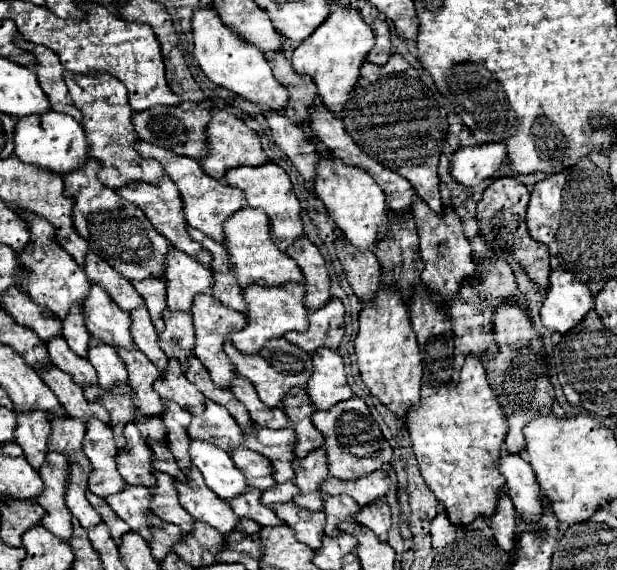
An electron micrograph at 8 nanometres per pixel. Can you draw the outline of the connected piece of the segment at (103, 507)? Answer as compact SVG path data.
M88 490L88 502L90 502L90 504L96 508L96 512L102 516L102 520L104 520L104 524L108 526L110 536L114 538L114 542L120 544L122 534L130 530L128 524L124 524L124 520L120 520L120 516L116 516L116 512L112 512L112 508L108 508L108 504L104 504L104 500L102 500L100 496L96 496L96 494L92 494L90 490Z

